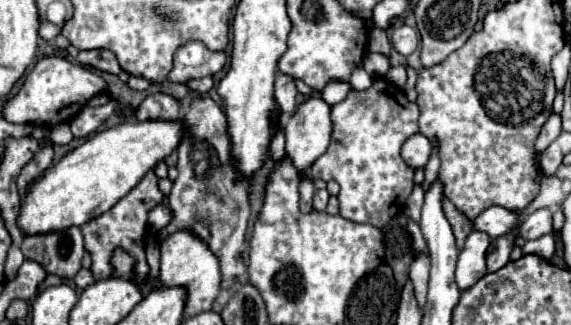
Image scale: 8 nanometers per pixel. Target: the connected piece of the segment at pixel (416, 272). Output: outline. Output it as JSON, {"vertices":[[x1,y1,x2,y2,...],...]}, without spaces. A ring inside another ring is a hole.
{"vertices":[[419,253,409,267,409,279,413,281,415,287,415,297,419,301,419,305,425,305,425,297,427,297,427,281,429,281,429,257,427,253]]}

